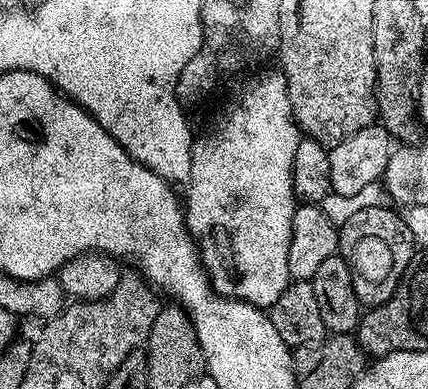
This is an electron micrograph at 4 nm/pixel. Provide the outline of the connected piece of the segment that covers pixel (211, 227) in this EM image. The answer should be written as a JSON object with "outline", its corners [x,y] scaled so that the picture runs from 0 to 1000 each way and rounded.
{"outline":[[[659,185],[643,190],[614,190],[598,211],[586,211],[568,231],[568,244],[549,262],[549,275],[521,303],[521,316],[505,334],[493,334],[486,344],[474,344],[453,357],[446,368],[446,455],[435,470],[437,509],[432,499],[432,568],[437,589],[446,596],[446,609],[460,625],[465,645],[465,671],[474,676],[474,689],[484,699],[484,722],[502,753],[519,766],[551,766],[558,776],[579,776],[607,792],[631,792],[666,751],[675,733],[680,702],[675,699],[675,617],[680,614],[680,586],[685,581],[685,555],[694,512],[685,483],[685,452],[680,450],[680,424],[685,401],[694,391],[694,370],[703,352],[699,321],[689,316],[689,301],[675,267],[675,237],[671,234],[671,208]]]}

